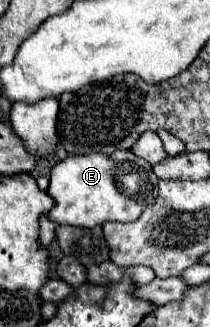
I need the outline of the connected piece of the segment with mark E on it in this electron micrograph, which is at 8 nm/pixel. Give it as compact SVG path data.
M118 151L118 155L76 155L54 165L48 193L52 195L56 207L50 209L48 219L60 225L88 229L106 221L134 221L146 205L150 205L150 191L146 191L146 195L138 195L138 199L130 199L130 195L122 195L122 191L118 191L118 183L114 183L114 171L118 171L122 163L134 163L134 159L138 157L132 155L132 151Z

